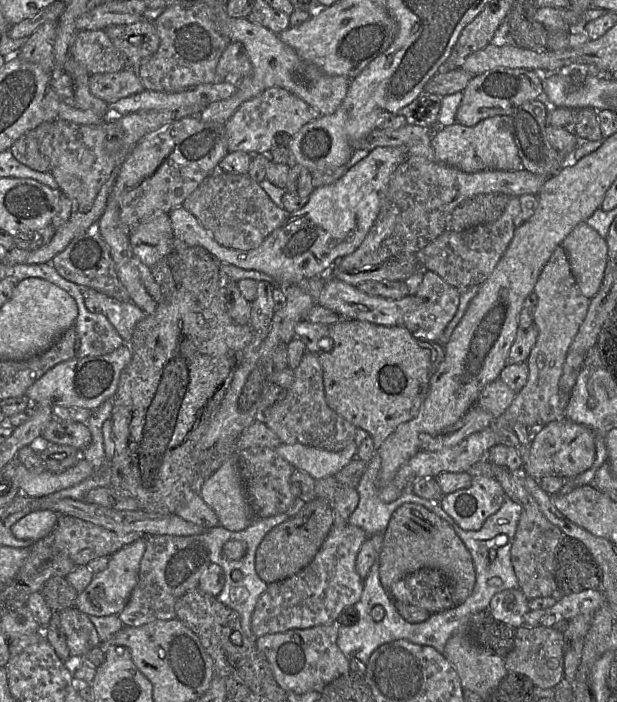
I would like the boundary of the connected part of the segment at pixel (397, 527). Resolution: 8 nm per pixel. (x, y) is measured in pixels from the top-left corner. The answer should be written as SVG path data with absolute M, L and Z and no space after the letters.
M416 503L402 504L393 513L384 533L379 561L380 581L389 594L392 587L410 573L421 568L434 568L446 575L454 606L459 606L471 595L476 582L472 556L454 528Z

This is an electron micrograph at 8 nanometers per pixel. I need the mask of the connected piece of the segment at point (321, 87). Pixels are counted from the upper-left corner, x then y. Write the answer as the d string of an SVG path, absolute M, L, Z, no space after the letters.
M225 11L217 13L217 29L230 42L241 42L244 45L252 63L252 71L237 83L236 92L229 98L212 102L201 109L198 116L202 121L225 123L243 102L270 87L288 90L322 116L334 113L344 100L351 82L349 78L325 74L315 65L301 59L292 47L281 41L278 34L271 30L250 22L247 17L231 18Z

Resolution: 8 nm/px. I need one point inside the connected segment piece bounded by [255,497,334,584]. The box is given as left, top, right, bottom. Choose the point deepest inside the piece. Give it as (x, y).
(289, 547)

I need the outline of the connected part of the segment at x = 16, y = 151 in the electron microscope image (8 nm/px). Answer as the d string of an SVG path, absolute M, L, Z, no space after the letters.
M53 121L43 122L14 142L10 147L14 158L33 170L49 172L50 161L40 152L39 146L52 125Z

